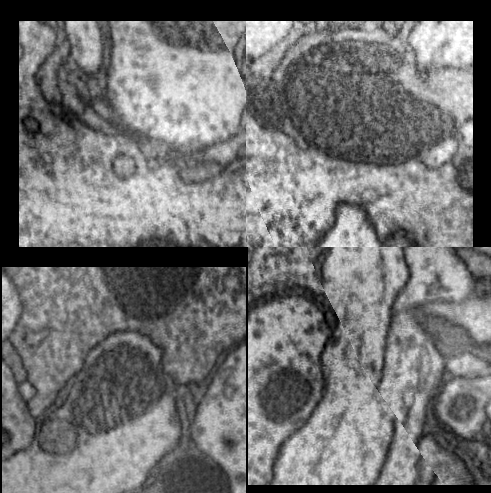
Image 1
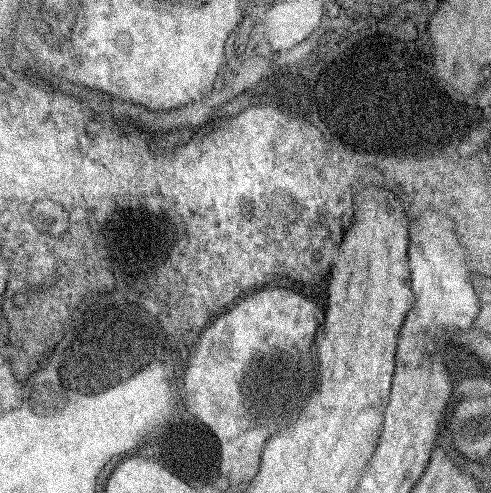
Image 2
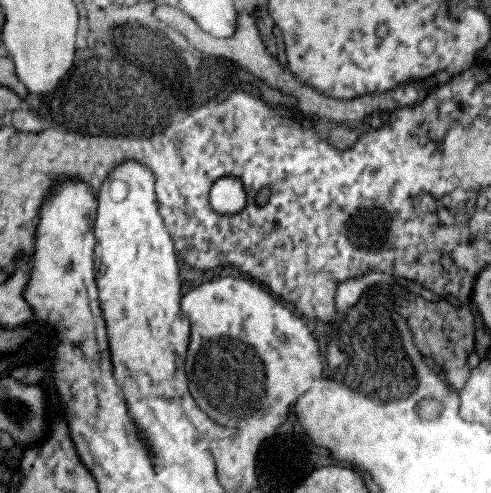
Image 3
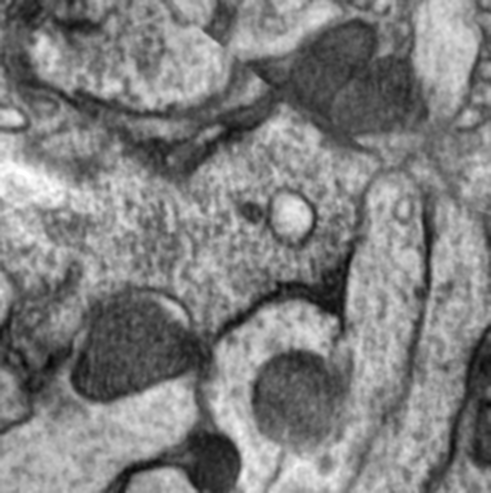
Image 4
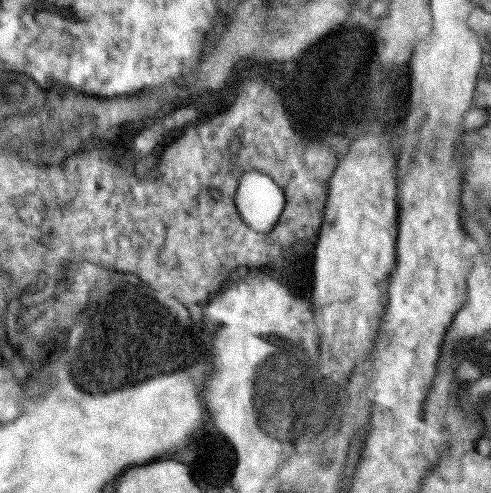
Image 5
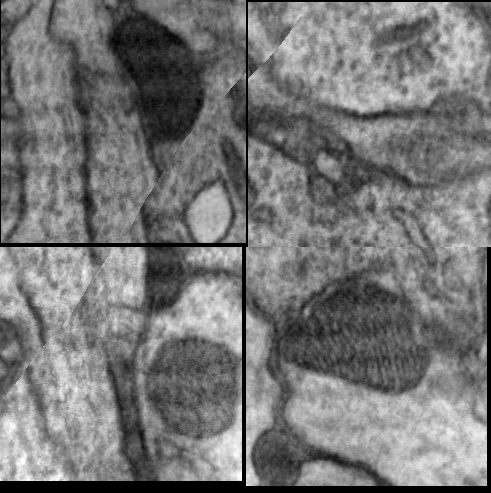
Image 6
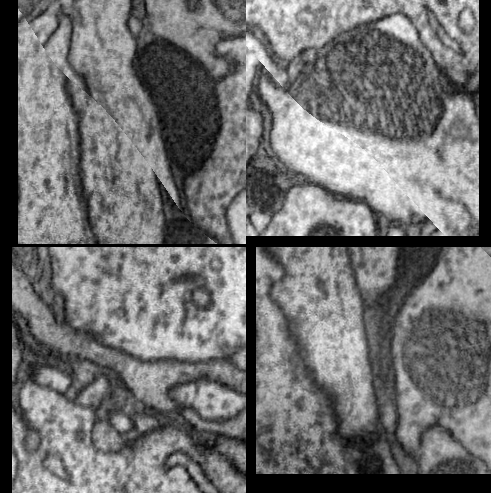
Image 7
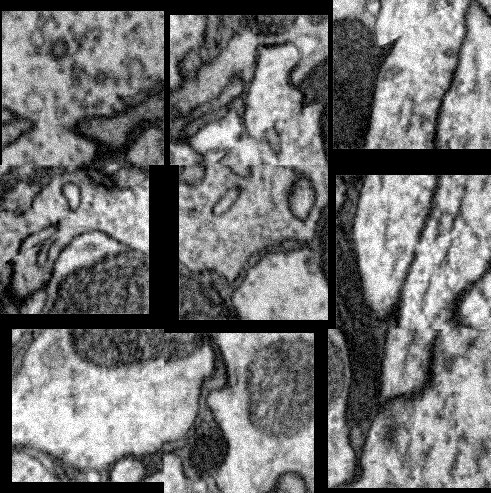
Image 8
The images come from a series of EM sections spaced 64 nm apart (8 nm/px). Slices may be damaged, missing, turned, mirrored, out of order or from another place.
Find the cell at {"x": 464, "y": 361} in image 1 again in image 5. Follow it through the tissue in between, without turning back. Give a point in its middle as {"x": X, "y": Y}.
{"x": 467, "y": 372}

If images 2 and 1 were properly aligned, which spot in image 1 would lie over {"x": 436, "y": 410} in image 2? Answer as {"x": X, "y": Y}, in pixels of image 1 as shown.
{"x": 429, "y": 385}

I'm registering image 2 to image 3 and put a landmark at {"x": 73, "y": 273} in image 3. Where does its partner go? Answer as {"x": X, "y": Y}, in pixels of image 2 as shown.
{"x": 432, "y": 283}

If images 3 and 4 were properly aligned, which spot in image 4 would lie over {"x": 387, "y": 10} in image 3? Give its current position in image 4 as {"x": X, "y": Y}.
{"x": 134, "y": 30}

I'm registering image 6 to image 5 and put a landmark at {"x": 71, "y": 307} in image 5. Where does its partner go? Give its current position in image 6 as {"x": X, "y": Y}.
{"x": 419, "y": 304}

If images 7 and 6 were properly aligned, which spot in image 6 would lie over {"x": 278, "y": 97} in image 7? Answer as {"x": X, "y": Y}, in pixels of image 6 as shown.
{"x": 289, "y": 370}

